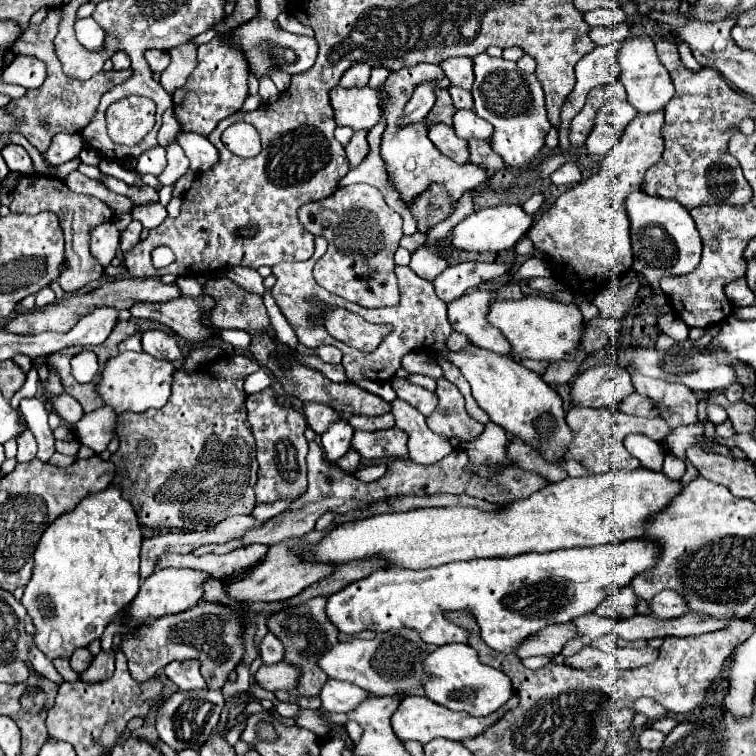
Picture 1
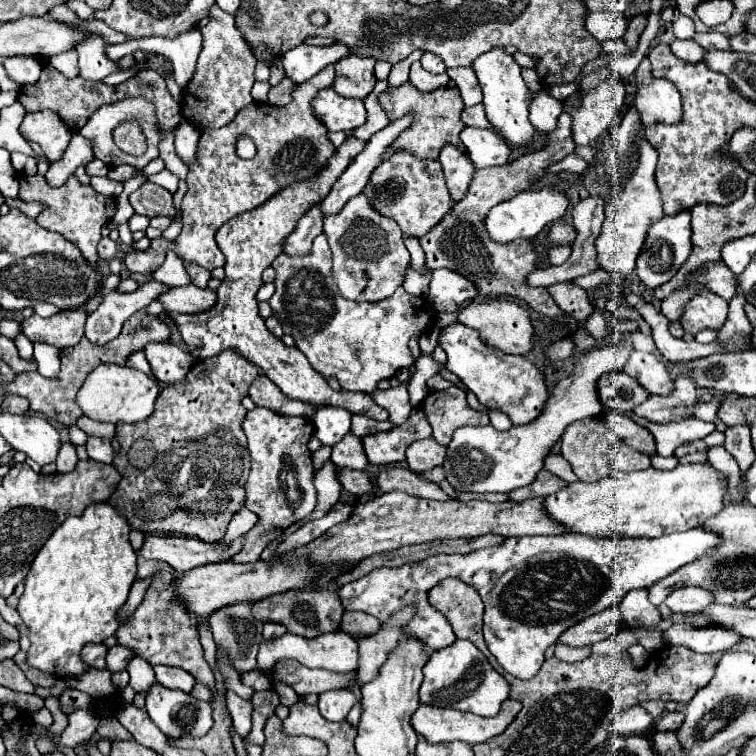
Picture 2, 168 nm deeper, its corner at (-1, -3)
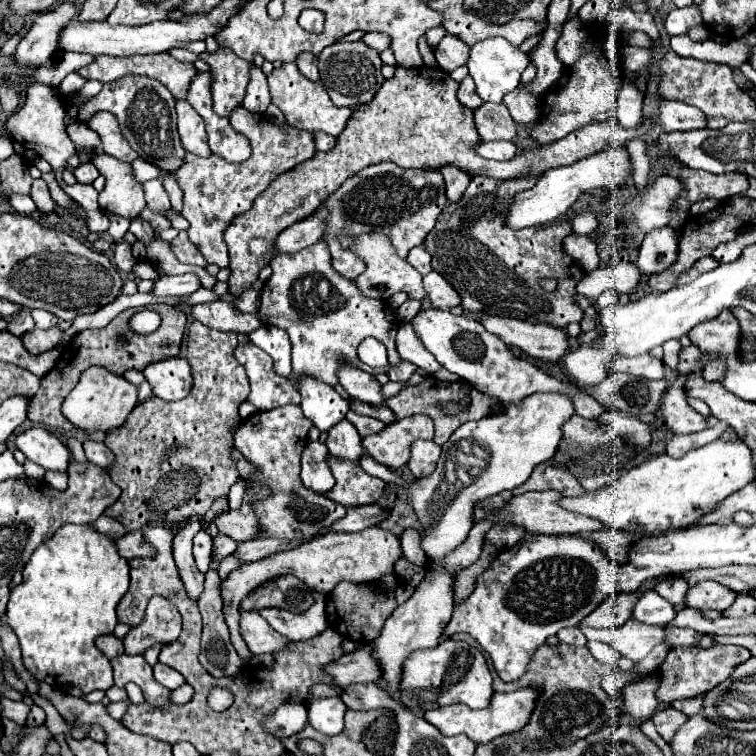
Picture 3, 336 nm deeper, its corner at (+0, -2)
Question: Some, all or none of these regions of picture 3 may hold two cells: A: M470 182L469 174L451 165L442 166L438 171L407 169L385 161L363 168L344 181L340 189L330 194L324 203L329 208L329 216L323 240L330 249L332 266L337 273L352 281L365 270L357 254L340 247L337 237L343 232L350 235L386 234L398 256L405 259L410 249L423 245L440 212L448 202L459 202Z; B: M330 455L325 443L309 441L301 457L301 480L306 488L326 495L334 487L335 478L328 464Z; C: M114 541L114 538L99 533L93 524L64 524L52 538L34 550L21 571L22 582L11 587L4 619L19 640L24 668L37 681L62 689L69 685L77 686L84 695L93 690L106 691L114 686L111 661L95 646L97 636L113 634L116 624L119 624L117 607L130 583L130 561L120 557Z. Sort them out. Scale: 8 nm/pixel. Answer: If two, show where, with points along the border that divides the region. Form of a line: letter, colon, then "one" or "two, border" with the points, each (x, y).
A: two, border (439, 171), (444, 182), (445, 196), (448, 201)
B: one
C: one

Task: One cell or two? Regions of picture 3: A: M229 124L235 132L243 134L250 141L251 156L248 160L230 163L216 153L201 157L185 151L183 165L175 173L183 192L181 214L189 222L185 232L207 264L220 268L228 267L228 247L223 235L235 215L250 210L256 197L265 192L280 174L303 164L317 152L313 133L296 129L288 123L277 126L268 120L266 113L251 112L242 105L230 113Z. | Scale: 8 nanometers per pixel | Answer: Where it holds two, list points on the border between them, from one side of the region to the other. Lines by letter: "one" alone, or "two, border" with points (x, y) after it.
A: one

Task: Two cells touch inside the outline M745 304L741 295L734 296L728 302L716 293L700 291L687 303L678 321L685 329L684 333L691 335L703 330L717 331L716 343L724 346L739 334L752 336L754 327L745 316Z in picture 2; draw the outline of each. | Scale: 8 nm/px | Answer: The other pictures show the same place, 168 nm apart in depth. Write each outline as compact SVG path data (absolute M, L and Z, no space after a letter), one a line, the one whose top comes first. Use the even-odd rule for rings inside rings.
M700 291L687 303L683 316L678 319L684 333L695 335L699 331L719 331L728 317L729 303L716 293Z
M741 295L734 296L728 302L728 317L723 327L717 332L716 343L724 346L729 340L732 340L737 335L751 337L753 329L749 319L745 316L744 305L746 301Z

